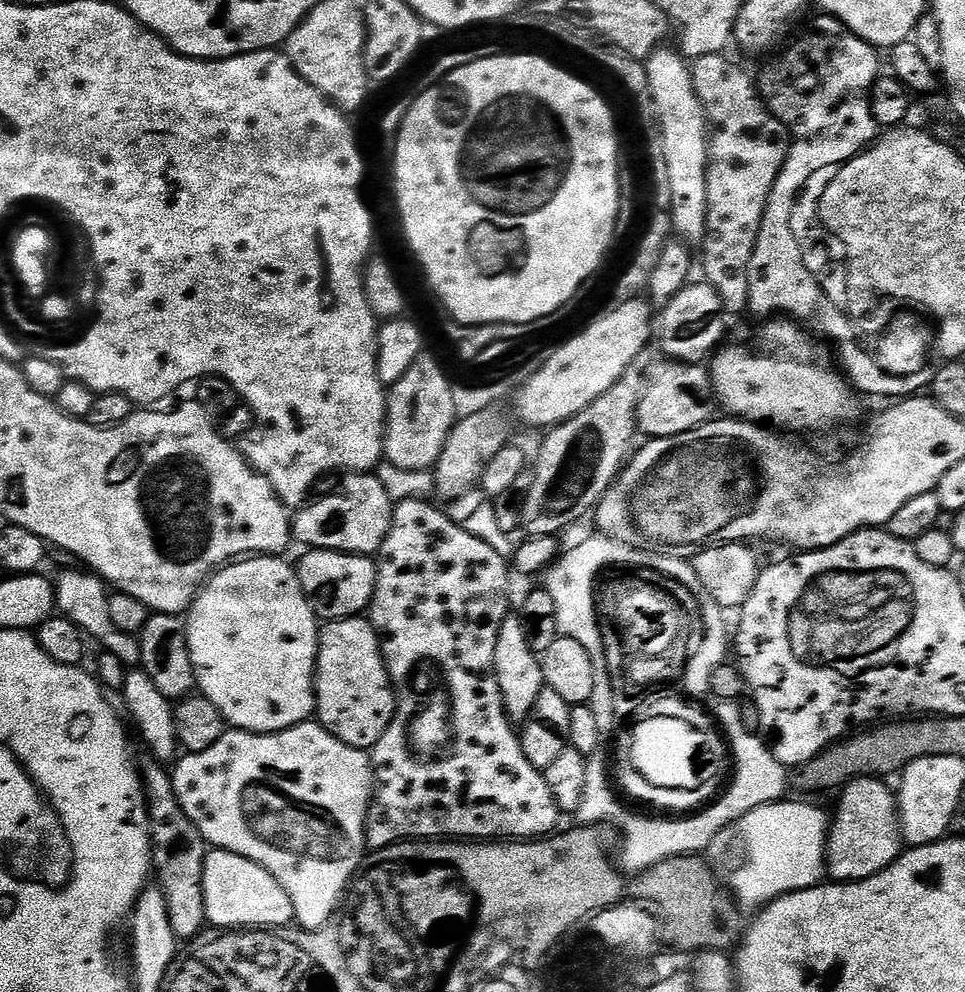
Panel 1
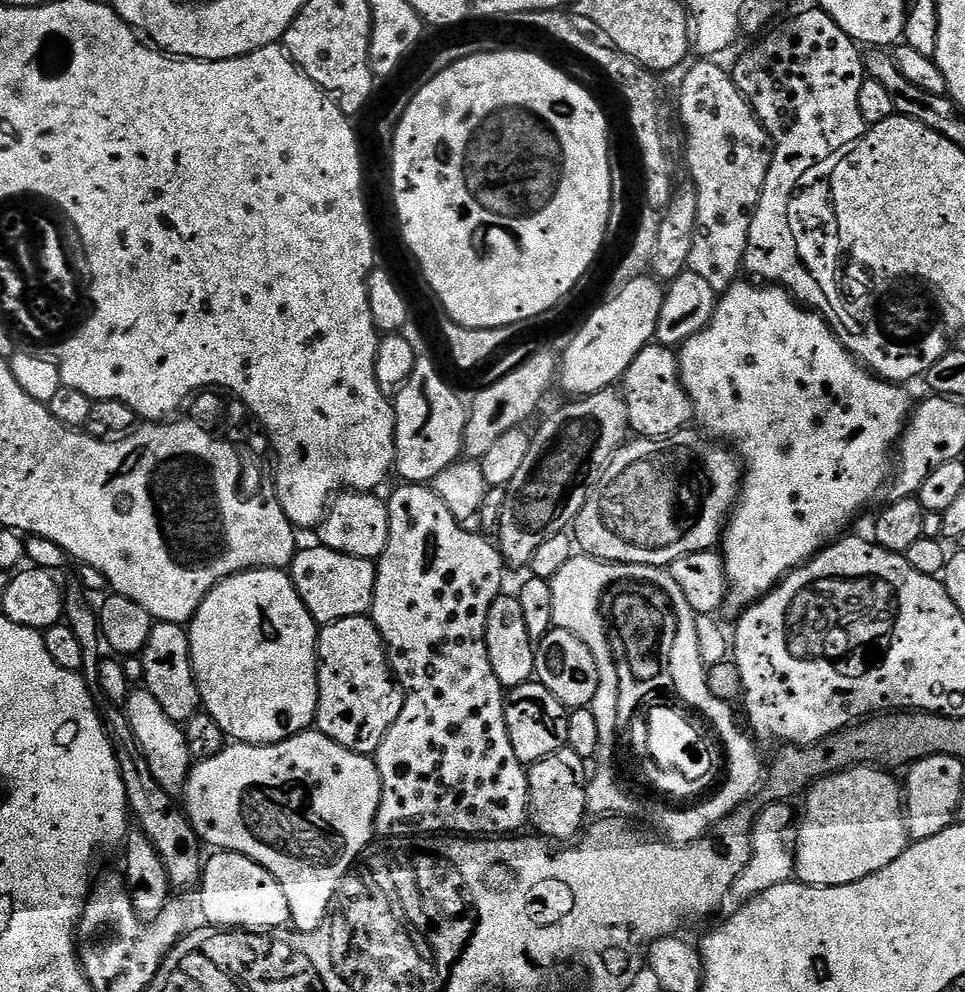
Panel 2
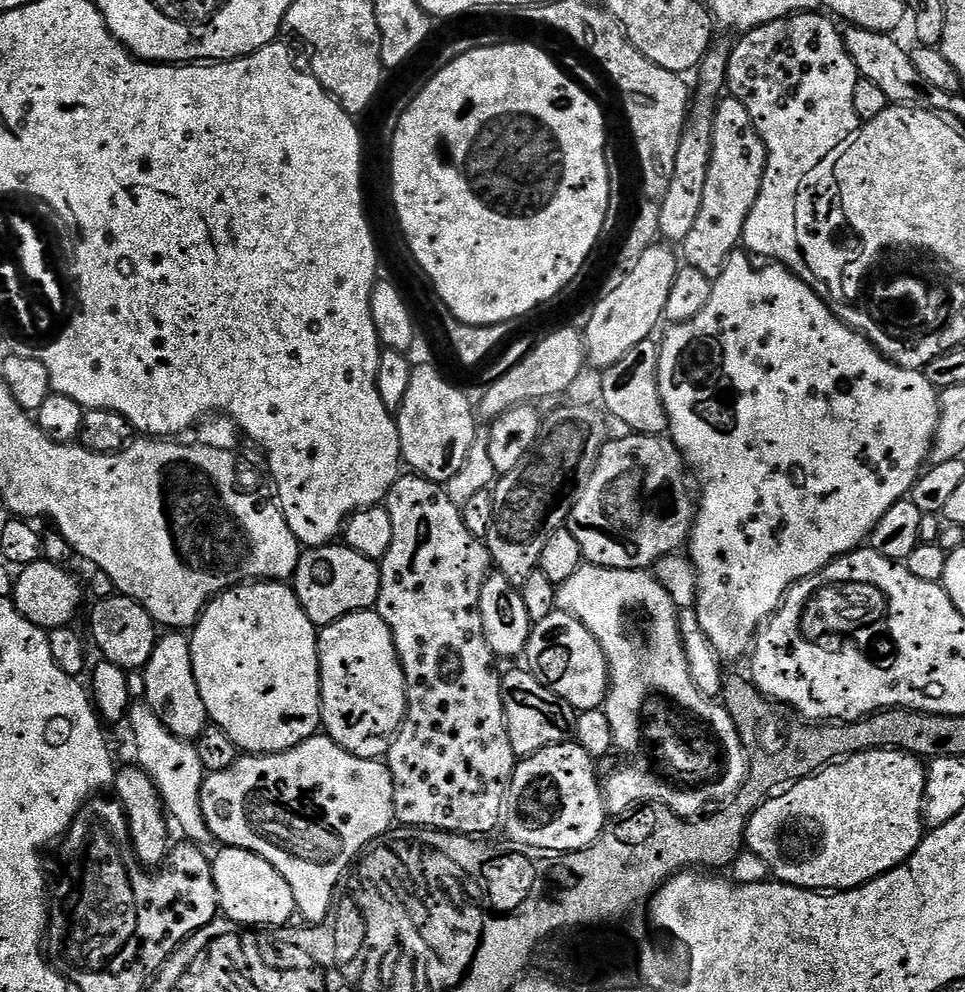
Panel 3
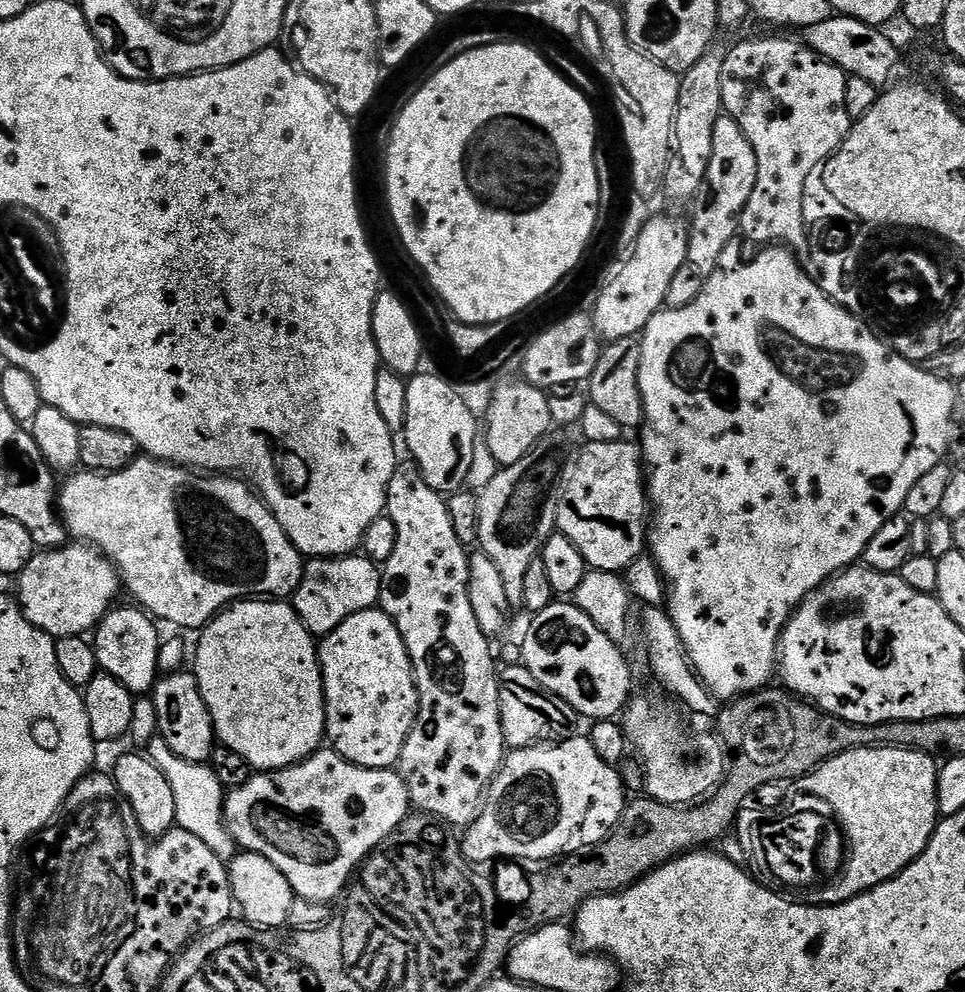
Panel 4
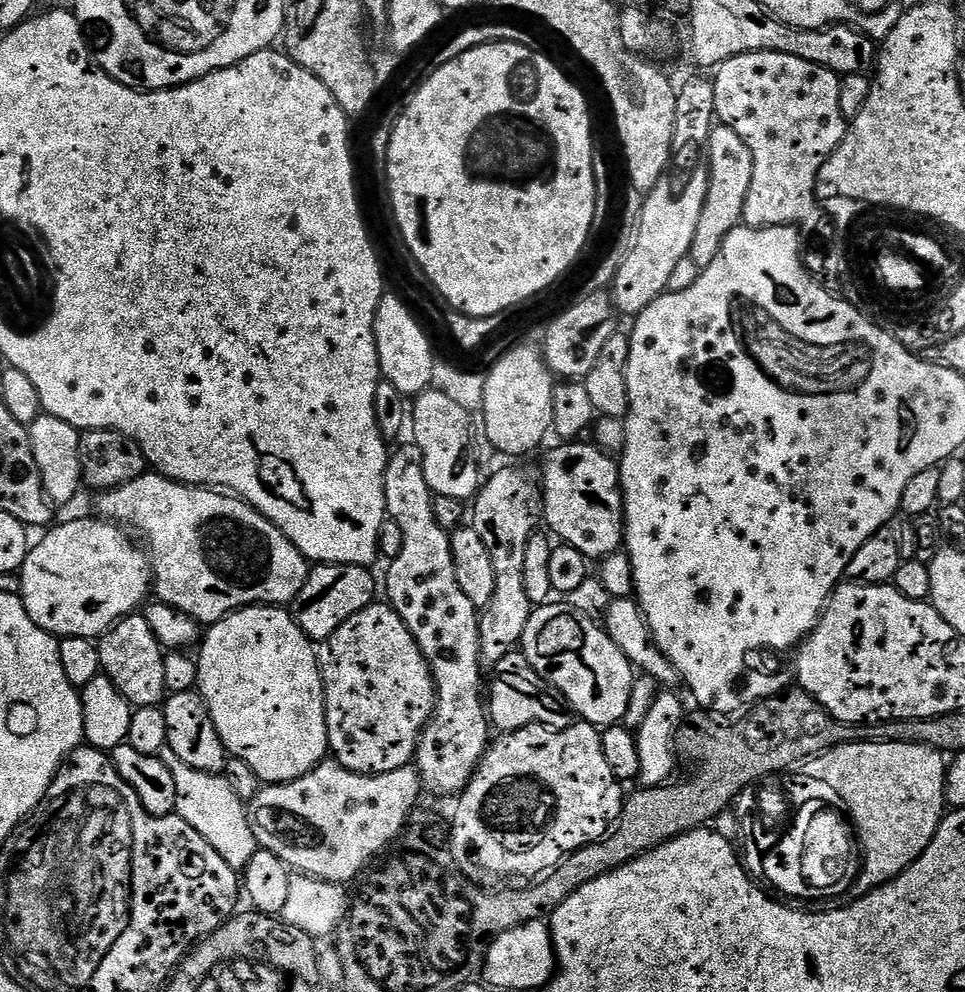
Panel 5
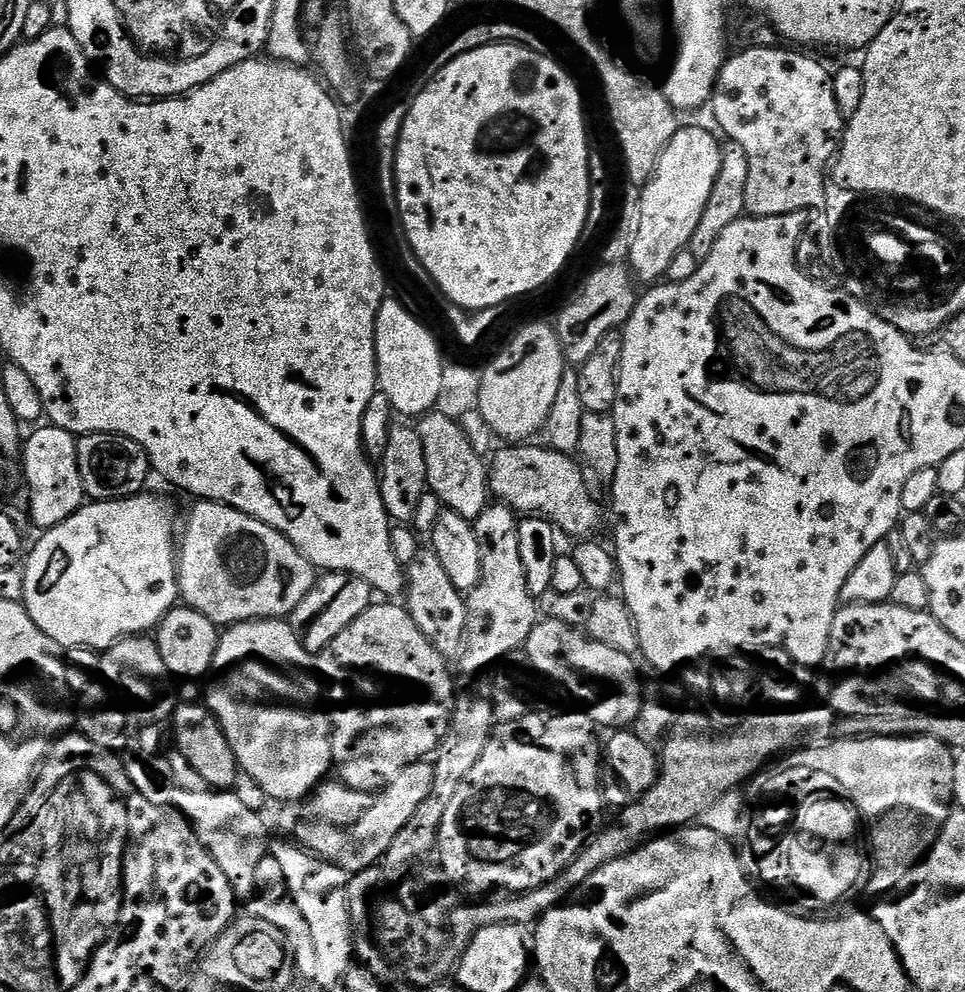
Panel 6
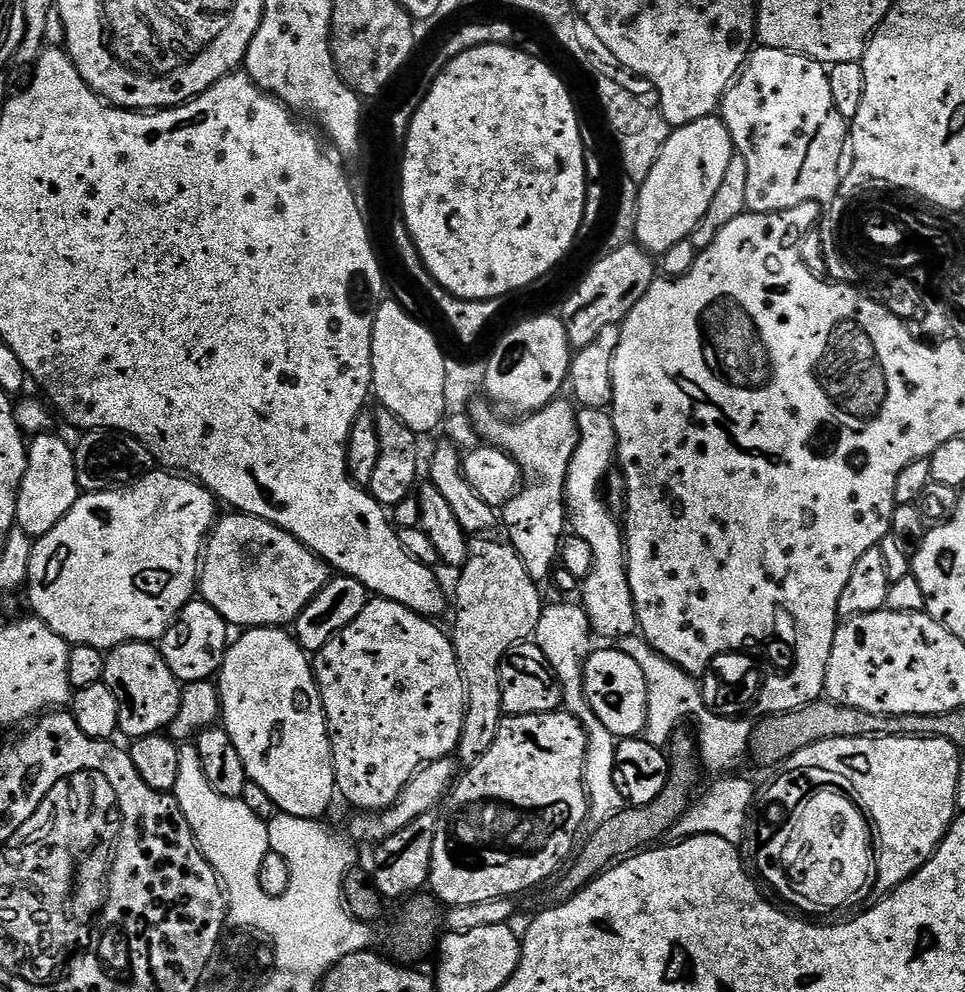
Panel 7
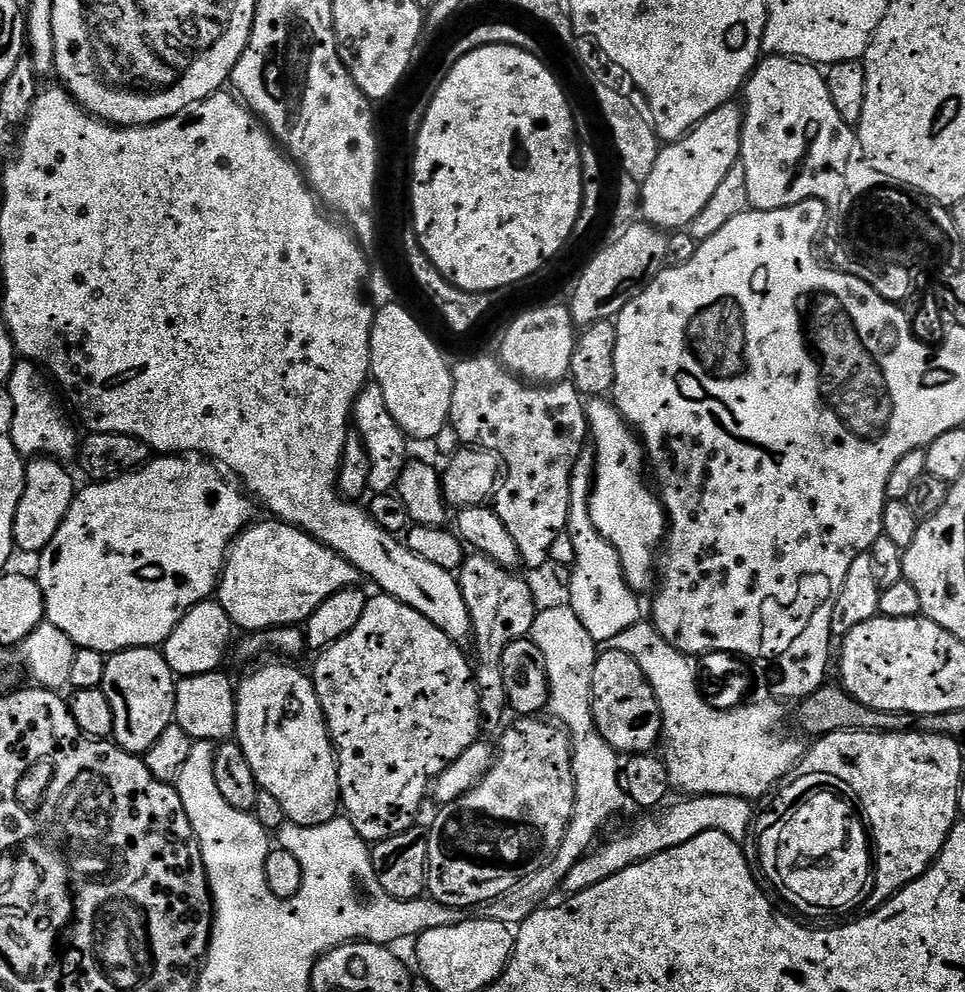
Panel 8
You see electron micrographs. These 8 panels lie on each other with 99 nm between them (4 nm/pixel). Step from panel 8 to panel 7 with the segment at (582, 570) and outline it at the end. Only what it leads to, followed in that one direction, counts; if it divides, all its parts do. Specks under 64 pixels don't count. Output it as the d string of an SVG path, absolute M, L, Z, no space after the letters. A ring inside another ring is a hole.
M580 408L576 413L578 422L578 446L574 450L574 458L570 458L570 466L564 483L564 499L566 501L566 520L571 531L583 538L590 545L590 554L594 554L594 562L588 577L582 582L578 596L582 606L588 615L588 623L597 637L605 636L605 641L615 642L623 636L633 635L637 631L636 607L628 581L628 557L624 550L624 530L619 519L612 517L604 496L600 493L600 487L608 476L608 471L614 468L618 457L616 454L616 431L612 421L611 411L603 408Z

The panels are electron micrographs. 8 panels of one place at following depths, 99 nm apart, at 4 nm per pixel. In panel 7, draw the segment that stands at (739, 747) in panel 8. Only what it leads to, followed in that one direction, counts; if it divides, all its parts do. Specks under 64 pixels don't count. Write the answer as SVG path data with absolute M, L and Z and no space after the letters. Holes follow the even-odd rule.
M639 634L623 636L615 641L615 648L619 652L626 653L638 666L642 666L642 674L646 678L648 687L648 713L646 714L646 726L643 739L653 742L667 742L672 739L672 733L681 727L680 724L687 716L696 716L696 724L700 727L698 732L698 760L705 769L708 768L714 774L731 773L732 767L743 756L750 752L753 725L747 724L744 718L730 716L717 716L716 713L705 707L701 696L701 685L697 677L689 672L683 672L674 662L670 662L664 656L659 656L644 637ZM708 767L708 768L707 768Z

